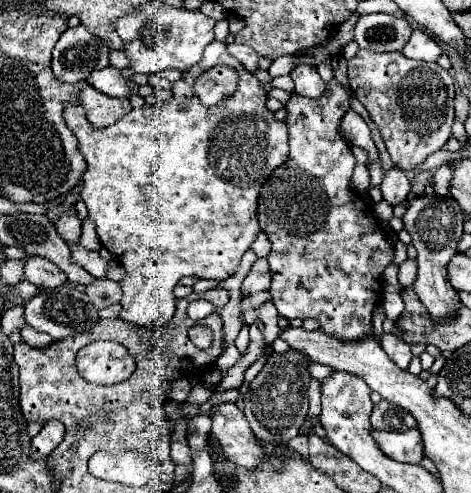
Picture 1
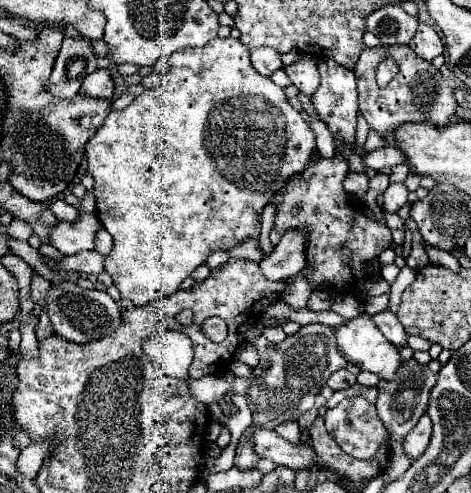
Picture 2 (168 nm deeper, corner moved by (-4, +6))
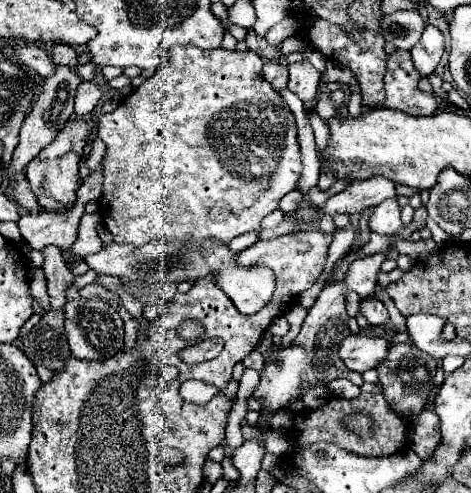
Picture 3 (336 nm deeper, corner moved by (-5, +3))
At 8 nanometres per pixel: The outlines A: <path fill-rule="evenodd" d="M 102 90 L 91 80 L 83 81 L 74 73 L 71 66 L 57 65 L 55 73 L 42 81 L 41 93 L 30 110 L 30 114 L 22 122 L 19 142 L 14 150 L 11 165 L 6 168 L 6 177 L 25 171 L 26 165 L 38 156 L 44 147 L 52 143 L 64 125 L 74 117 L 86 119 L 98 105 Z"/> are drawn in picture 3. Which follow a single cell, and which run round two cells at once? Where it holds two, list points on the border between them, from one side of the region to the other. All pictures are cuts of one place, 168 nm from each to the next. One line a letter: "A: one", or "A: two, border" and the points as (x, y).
A: two, border (82, 80), (75, 88), (73, 96), (74, 116)

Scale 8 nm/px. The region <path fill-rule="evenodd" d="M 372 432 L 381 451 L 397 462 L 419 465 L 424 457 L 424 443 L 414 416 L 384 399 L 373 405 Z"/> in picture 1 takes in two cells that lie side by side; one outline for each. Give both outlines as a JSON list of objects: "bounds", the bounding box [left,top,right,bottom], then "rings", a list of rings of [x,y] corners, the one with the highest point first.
[{"bounds":[370,399,417,432],"rings":[[[384,399],[373,405],[370,421],[374,431],[404,432],[417,427],[409,411]]]},{"bounds":[372,428,424,465],"rings":[[[418,428],[404,432],[373,431],[372,436],[392,460],[419,465],[424,457],[424,443]]]}]

